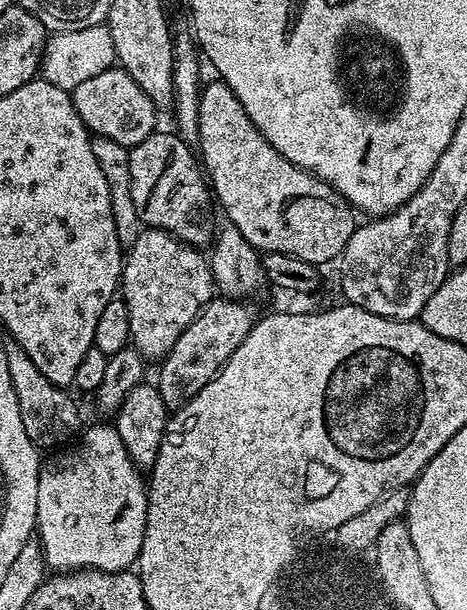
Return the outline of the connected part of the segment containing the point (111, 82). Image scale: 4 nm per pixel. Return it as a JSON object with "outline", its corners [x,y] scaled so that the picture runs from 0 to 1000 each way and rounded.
{"outline":[[[238,111],[214,118],[214,125],[197,125],[197,131],[180,131],[180,138],[154,149],[154,159],[163,184],[195,221],[231,223],[231,230],[248,230],[248,236],[281,241],[332,218],[340,175],[266,113]]]}

